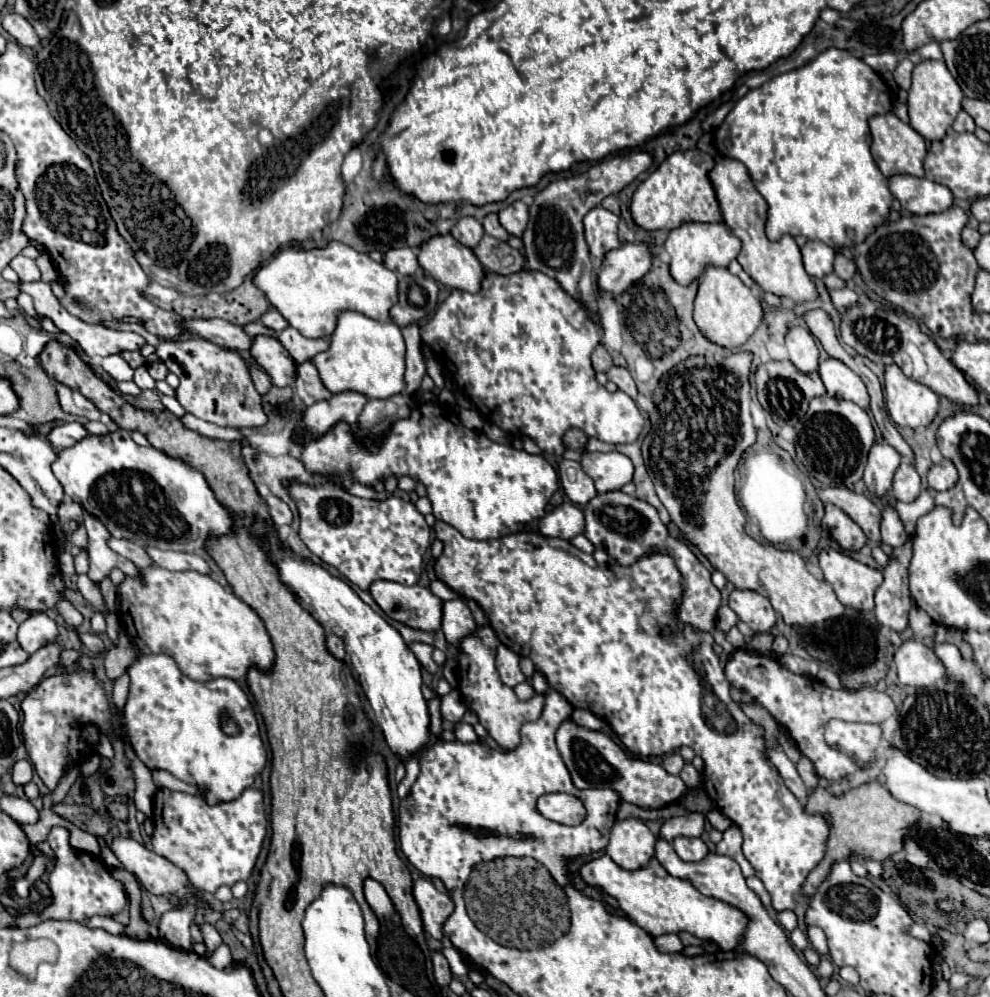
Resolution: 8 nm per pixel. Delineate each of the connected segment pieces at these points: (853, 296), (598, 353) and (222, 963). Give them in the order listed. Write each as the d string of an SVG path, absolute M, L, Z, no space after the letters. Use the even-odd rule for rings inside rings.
M827 289L829 291L829 297L831 297L831 303L839 309L839 311L843 311L843 309L847 309L849 305L853 305L859 297L857 297L857 293L855 291L851 291L851 289Z
M597 345L595 347L591 361L593 361L593 369L595 371L601 371L601 373L605 373L609 367L613 367L613 359L611 359L609 351L603 345Z
M223 943L221 947L217 947L217 951L209 957L211 965L215 965L217 969L227 969L229 965L233 965L233 959L231 959L231 951L229 947Z

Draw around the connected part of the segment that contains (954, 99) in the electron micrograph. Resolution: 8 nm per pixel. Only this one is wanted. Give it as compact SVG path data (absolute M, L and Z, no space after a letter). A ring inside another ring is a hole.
M925 61L913 69L913 85L909 89L909 125L927 141L941 141L961 111L963 91L943 61Z

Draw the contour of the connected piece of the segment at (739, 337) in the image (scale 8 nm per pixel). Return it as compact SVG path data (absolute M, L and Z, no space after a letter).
M707 267L707 271L699 277L699 291L695 299L695 323L703 337L725 347L737 349L741 347L761 325L763 309L759 299L751 293L749 287L741 283L739 277L731 275L727 269Z

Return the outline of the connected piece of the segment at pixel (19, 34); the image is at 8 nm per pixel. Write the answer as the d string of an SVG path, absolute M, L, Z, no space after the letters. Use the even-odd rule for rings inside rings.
M7 13L3 17L3 29L9 35L13 35L17 39L17 43L23 47L37 47L39 45L39 37L37 37L35 29L31 27L31 23L25 17L19 17L19 13Z

